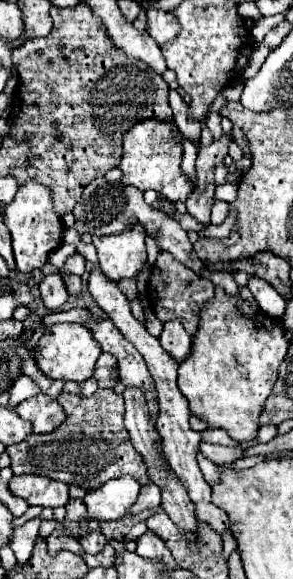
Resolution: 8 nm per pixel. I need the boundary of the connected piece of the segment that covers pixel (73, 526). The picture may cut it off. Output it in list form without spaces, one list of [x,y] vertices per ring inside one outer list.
[[[70,499],[66,503],[66,509],[68,509],[68,513],[66,513],[66,519],[64,521],[66,521],[66,527],[70,527],[70,535],[74,535],[76,539],[80,539],[82,535],[86,535],[86,531],[98,529],[98,521],[92,521],[92,519],[90,519],[90,527],[88,529],[80,529],[78,527],[78,519],[80,517],[86,517],[86,505],[82,501]]]

